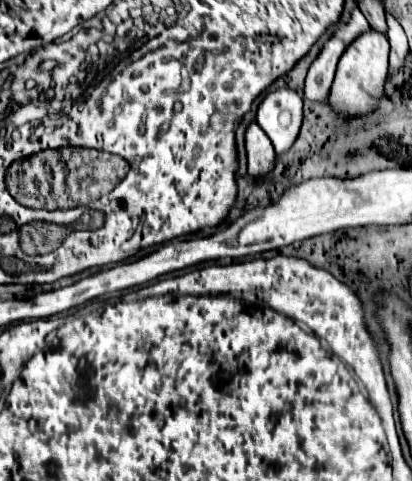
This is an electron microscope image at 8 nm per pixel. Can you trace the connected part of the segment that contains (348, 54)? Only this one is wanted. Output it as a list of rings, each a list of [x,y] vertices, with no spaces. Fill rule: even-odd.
[[[369,28],[361,36],[357,36],[347,50],[343,52],[335,80],[331,86],[331,106],[335,106],[337,114],[343,116],[363,116],[365,112],[371,112],[377,104],[377,100],[383,96],[383,82],[387,78],[387,66],[389,66],[389,40],[383,32],[377,32]]]

